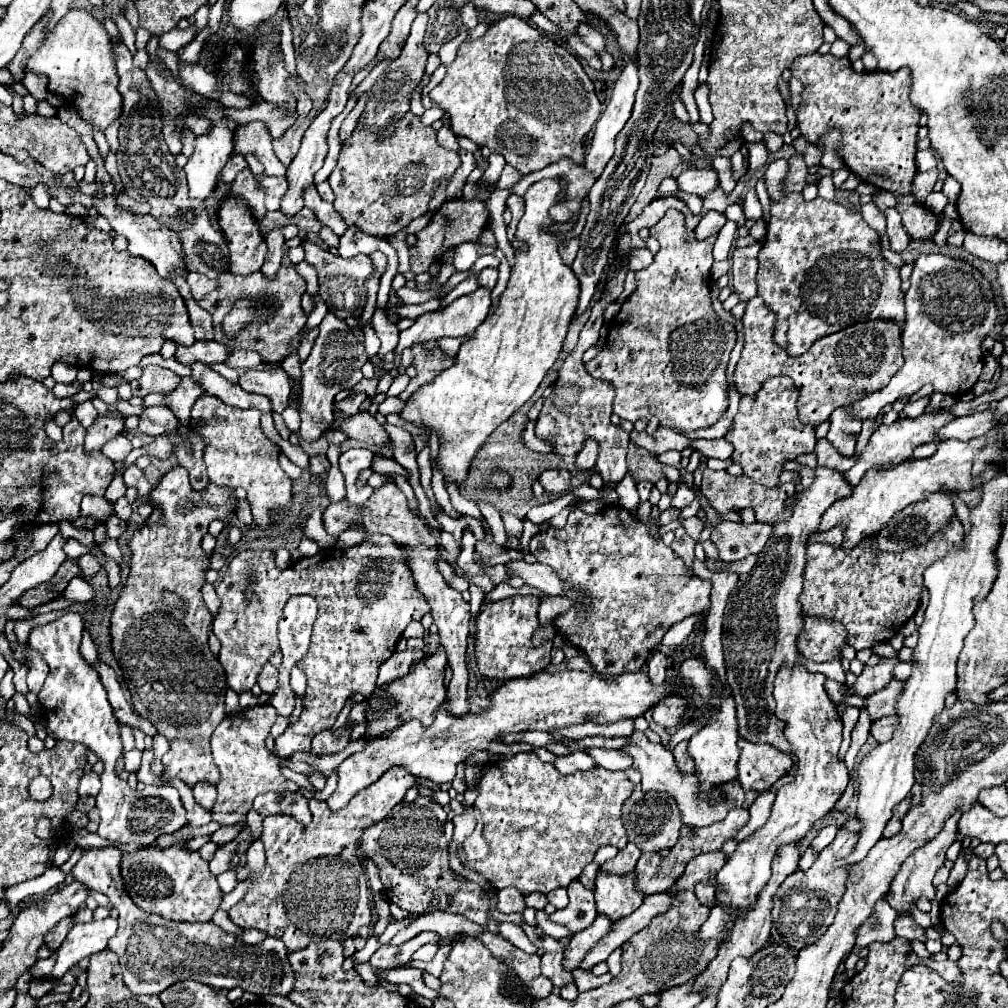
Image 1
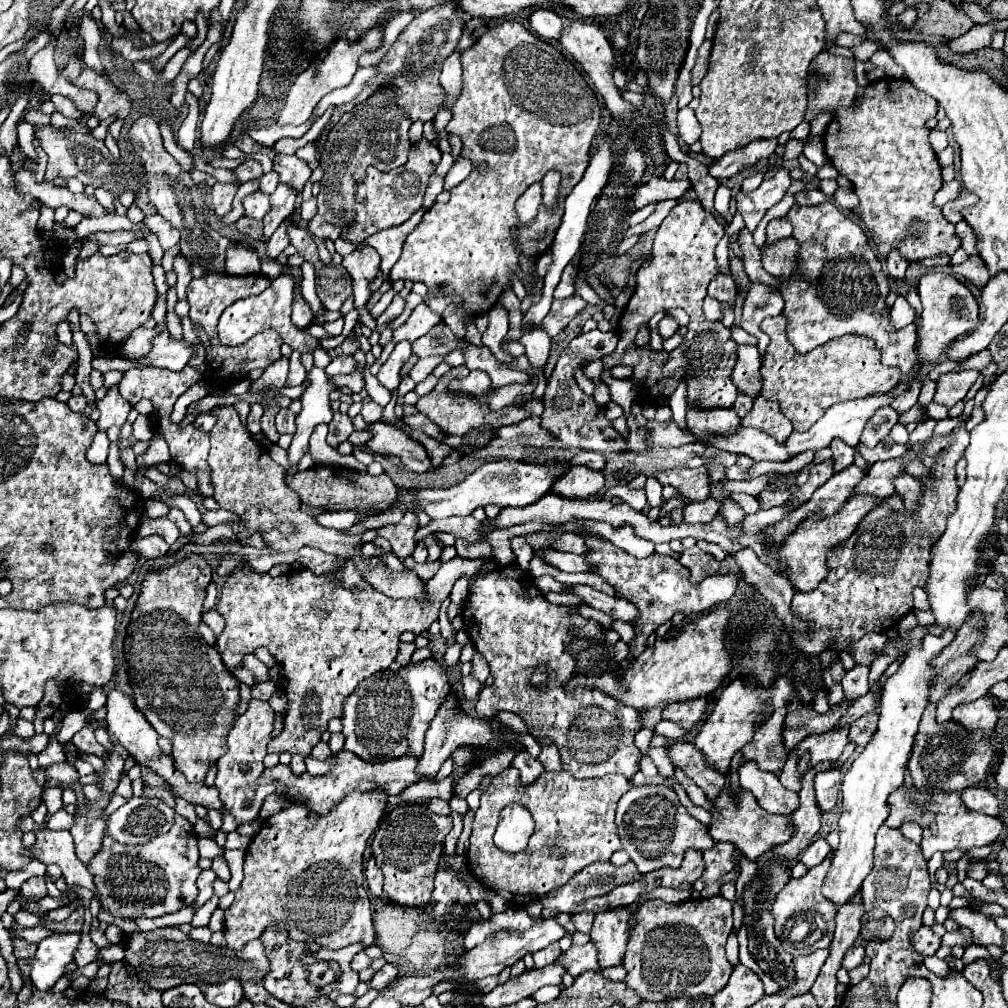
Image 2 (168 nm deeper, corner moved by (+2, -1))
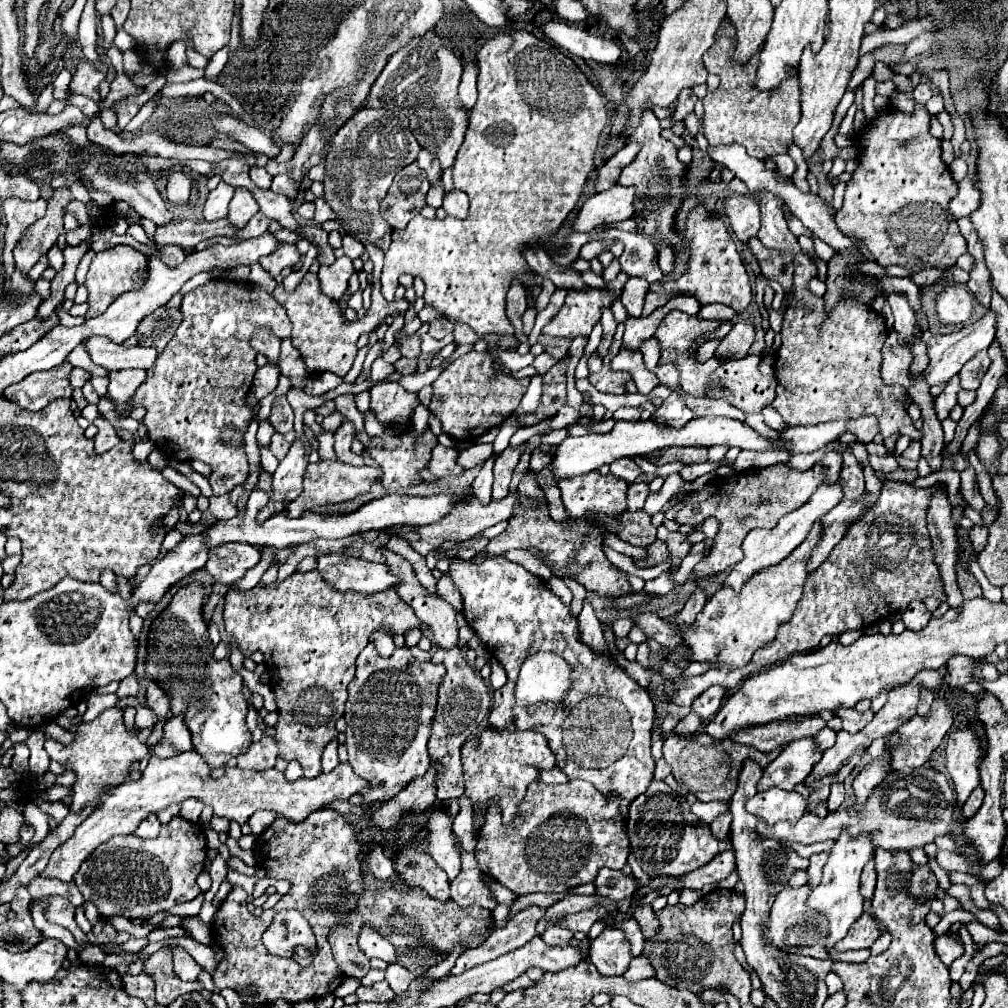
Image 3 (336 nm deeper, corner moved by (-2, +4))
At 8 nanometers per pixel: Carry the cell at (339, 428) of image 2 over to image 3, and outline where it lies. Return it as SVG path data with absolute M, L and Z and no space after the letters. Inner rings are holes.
M347 420L337 428L337 432L335 432L335 452L337 452L337 460L339 462L351 464L351 466L362 466L362 455L351 452L351 442L355 440L353 430L355 430L353 424L347 422Z

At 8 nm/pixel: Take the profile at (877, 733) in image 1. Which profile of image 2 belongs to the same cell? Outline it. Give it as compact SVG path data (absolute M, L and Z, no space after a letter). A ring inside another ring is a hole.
M870 712L862 716L859 721L855 721L851 727L851 741L857 743L859 747L865 747L873 739L878 719L879 715L876 712Z

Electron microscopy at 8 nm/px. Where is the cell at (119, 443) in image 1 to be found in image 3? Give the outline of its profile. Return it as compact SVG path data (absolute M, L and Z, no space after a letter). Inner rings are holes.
M97 418L93 424L99 428L99 432L97 432L97 436L95 436L95 450L97 450L99 454L107 452L109 448L113 448L113 446L121 440L121 438L117 436L115 428L109 424L109 420Z

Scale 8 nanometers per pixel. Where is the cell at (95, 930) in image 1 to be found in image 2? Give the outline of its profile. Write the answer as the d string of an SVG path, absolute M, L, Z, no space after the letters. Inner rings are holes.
M61 933L41 941L31 965L31 981L39 991L49 991L63 977L65 967L75 959L79 943L81 933Z

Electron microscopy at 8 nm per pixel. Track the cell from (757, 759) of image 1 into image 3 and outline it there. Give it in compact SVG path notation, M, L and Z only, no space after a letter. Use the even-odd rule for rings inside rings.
M771 788L767 792L755 794L747 802L747 810L761 818L767 826L773 826L781 820L787 822L797 822L805 814L807 802L801 794L797 792L787 792L781 788Z

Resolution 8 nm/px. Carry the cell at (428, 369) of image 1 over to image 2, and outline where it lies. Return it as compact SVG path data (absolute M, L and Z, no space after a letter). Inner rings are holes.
M459 365L459 367L451 367L449 373L445 373L443 377L439 377L437 385L433 387L431 393L419 397L419 401L415 403L415 409L425 413L433 423L437 423L447 435L465 435L469 429L473 427L485 427L485 425L495 425L495 427L501 427L501 425L511 425L511 423L519 423L523 419L529 417L527 411L523 411L523 407L507 407L507 417L503 417L503 411L489 411L489 407L485 403L477 403L475 399L469 399L469 397L463 397L463 395L451 395L447 391L447 383L453 379L453 377L465 377L469 373L469 369L465 365Z

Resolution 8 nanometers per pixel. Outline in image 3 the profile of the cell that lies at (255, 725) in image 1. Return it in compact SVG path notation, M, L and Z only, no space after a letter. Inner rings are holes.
M263 736L261 742L253 742L247 754L237 756L237 768L241 770L269 770L277 760L275 738Z

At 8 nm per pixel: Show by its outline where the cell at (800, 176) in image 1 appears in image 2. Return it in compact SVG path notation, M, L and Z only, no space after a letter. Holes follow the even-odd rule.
M781 167L773 179L763 181L755 191L751 191L751 193L739 191L737 193L737 197L735 197L737 211L743 215L749 231L753 231L759 225L759 221L763 219L767 209L771 209L785 197L789 185L791 185L789 169Z

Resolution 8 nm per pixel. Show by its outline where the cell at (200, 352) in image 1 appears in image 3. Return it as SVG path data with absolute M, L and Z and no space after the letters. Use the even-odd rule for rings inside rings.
M91 336L83 344L91 356L91 362L107 370L123 370L123 368L149 370L157 360L155 348L143 348L143 346L123 348L123 344L113 344L109 342L109 338L101 336Z

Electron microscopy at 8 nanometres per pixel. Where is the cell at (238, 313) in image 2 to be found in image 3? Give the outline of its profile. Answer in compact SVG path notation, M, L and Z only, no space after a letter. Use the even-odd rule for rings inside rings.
M365 244L365 250L369 252L369 258L373 262L373 280L372 280L372 293L371 293L371 308L365 312L363 318L357 318L353 322L349 322L343 314L341 314L341 308L335 300L331 300L329 296L325 296L321 290L319 290L319 280L315 274L307 274L301 284L297 286L295 292L285 292L283 286L279 284L273 292L273 298L285 306L287 310L287 316L291 320L291 326L293 326L293 332L291 332L291 338L293 338L293 346L301 352L301 358L307 366L307 372L309 376L315 376L315 374L321 374L321 372L333 372L337 376L345 376L349 370L351 370L351 364L355 360L355 344L359 340L361 334L367 334L367 332L373 332L375 326L379 322L383 322L387 316L391 316L395 310L399 312L405 312L409 308L409 302L407 300L393 300L393 302L387 302L383 296L381 296L381 284L379 284L379 276L381 276L381 268L383 268L383 250L379 250L377 246L373 244Z

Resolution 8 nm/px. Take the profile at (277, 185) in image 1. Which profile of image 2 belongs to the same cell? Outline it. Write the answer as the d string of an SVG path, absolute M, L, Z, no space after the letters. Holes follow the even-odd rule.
M261 189L255 191L255 193L251 193L251 195L247 195L243 199L245 215L251 217L251 219L263 219L269 213L269 209L271 209L269 201L271 201L271 197L267 193L263 193Z

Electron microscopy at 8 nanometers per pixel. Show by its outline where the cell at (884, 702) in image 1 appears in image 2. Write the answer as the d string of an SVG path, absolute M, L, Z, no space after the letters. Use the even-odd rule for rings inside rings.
M833 727L827 733L821 735L809 735L799 743L799 755L803 751L811 753L811 761L809 765L817 765L823 761L837 761L845 749L845 745L849 743L849 727Z

